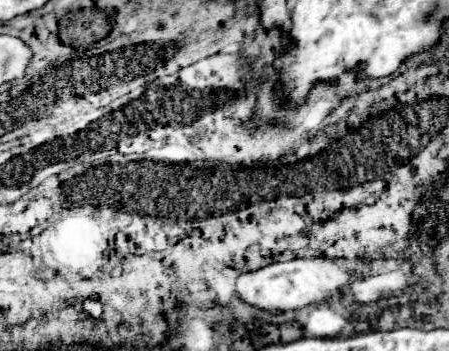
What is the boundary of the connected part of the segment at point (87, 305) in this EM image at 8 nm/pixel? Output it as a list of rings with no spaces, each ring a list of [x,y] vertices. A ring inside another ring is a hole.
[[[85,297],[85,299],[79,299],[81,303],[81,311],[85,315],[85,319],[93,319],[93,321],[101,321],[101,315],[103,315],[103,305],[99,301],[99,297]]]

